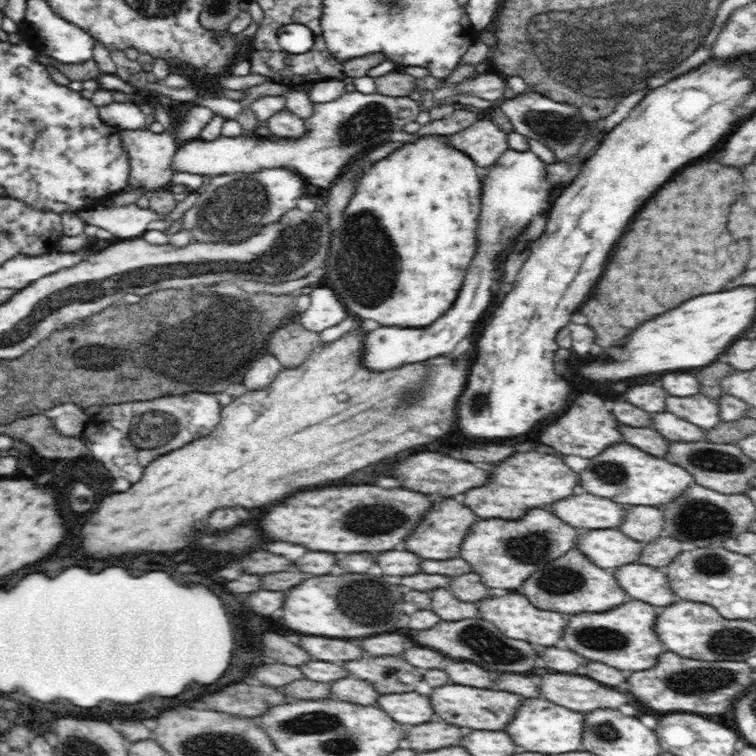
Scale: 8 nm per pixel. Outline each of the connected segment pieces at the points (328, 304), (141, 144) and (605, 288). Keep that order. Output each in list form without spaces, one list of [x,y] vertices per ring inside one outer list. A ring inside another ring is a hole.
[[[312,286],[309,295],[311,303],[297,320],[306,330],[319,333],[334,324],[340,324],[340,320],[350,316],[343,302],[330,288]]]
[[[122,129],[120,139],[128,153],[130,161],[129,181],[125,186],[125,190],[135,188],[135,190],[143,190],[148,195],[153,191],[166,189],[170,185],[170,180],[172,180],[173,174],[172,169],[170,169],[170,161],[177,148],[172,130],[165,130],[164,132],[153,134],[145,129]]]
[[[700,162],[680,170],[672,182],[662,186],[662,190],[658,190],[656,196],[650,198],[650,202],[646,202],[646,206],[638,212],[638,218],[634,218],[634,222],[630,224],[630,230],[626,230],[624,238],[618,240],[618,246],[610,254],[602,278],[592,290],[590,298],[580,308],[580,313],[588,318],[587,325],[596,332],[598,346],[606,348],[622,346],[626,342],[624,338],[640,324],[680,306],[692,296],[722,292],[724,284],[728,284],[730,280],[734,280],[744,272],[746,258],[742,260],[738,258],[736,252],[732,252],[734,240],[726,232],[726,214],[730,206],[740,198],[742,190],[744,190],[744,180],[738,170],[720,166],[718,162]]]

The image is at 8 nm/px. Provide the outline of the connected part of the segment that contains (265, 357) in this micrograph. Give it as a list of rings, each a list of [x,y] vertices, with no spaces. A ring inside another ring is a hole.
[[[264,351],[257,357],[256,364],[249,364],[243,376],[243,384],[247,390],[266,390],[282,369],[280,361],[269,351]]]

